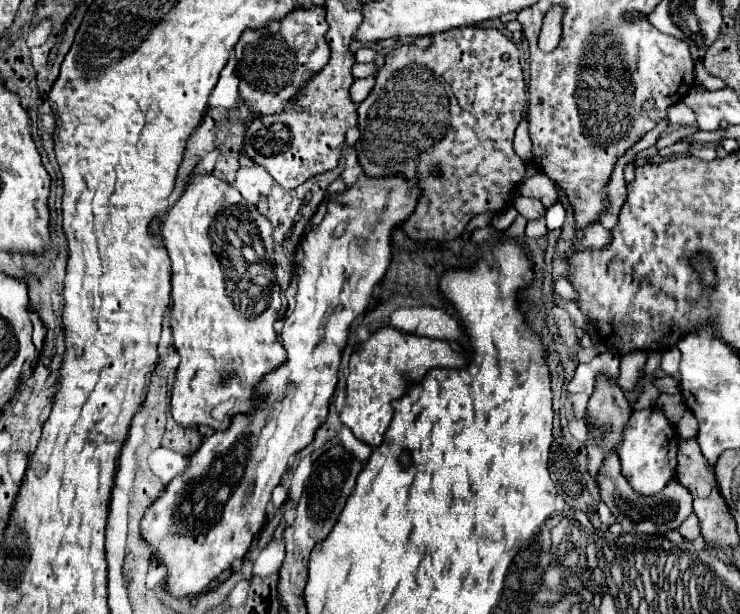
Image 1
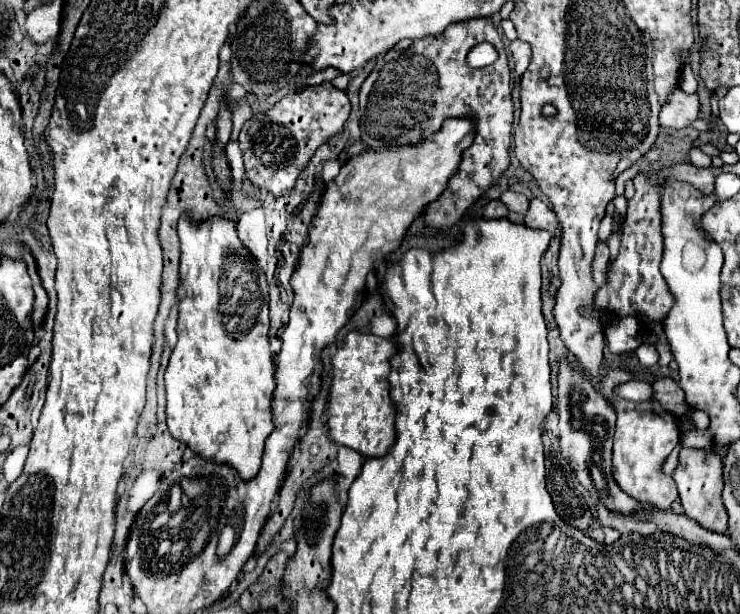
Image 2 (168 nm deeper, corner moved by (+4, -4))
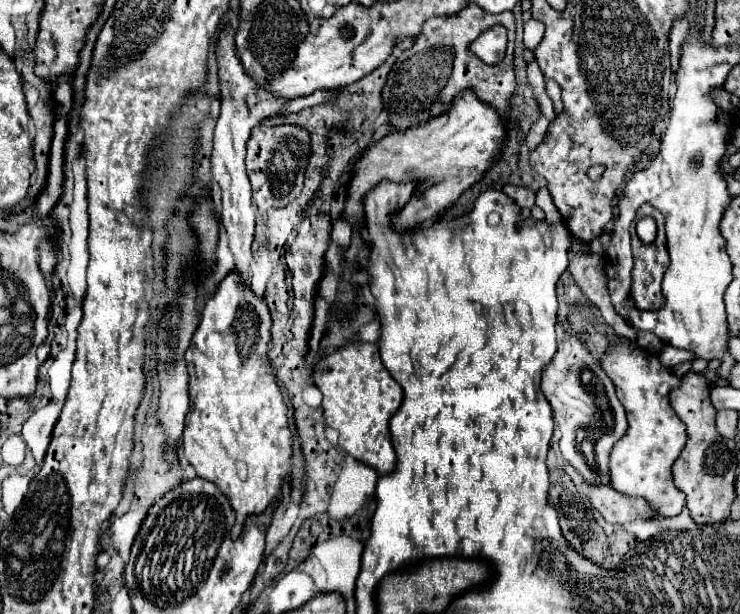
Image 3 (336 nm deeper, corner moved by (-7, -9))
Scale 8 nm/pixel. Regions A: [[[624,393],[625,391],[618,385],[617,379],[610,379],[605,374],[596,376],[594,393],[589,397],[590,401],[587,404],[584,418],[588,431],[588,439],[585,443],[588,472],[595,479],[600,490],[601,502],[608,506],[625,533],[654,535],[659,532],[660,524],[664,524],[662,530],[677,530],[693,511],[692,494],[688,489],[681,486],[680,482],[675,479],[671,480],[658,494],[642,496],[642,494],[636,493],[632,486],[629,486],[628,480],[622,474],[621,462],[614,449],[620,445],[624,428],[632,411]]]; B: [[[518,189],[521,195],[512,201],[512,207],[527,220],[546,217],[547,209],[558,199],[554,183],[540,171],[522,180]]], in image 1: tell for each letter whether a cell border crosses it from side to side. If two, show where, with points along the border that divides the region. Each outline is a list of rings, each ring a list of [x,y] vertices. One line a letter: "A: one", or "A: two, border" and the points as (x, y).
A: two, border (613, 450), (611, 449), (603, 457), (595, 479)
B: two, border (521, 195), (535, 198), (546, 209)

